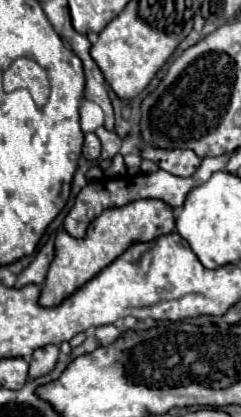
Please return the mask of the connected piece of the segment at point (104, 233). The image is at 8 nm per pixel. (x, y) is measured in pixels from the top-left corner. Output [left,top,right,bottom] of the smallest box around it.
[38,199,174,307]

